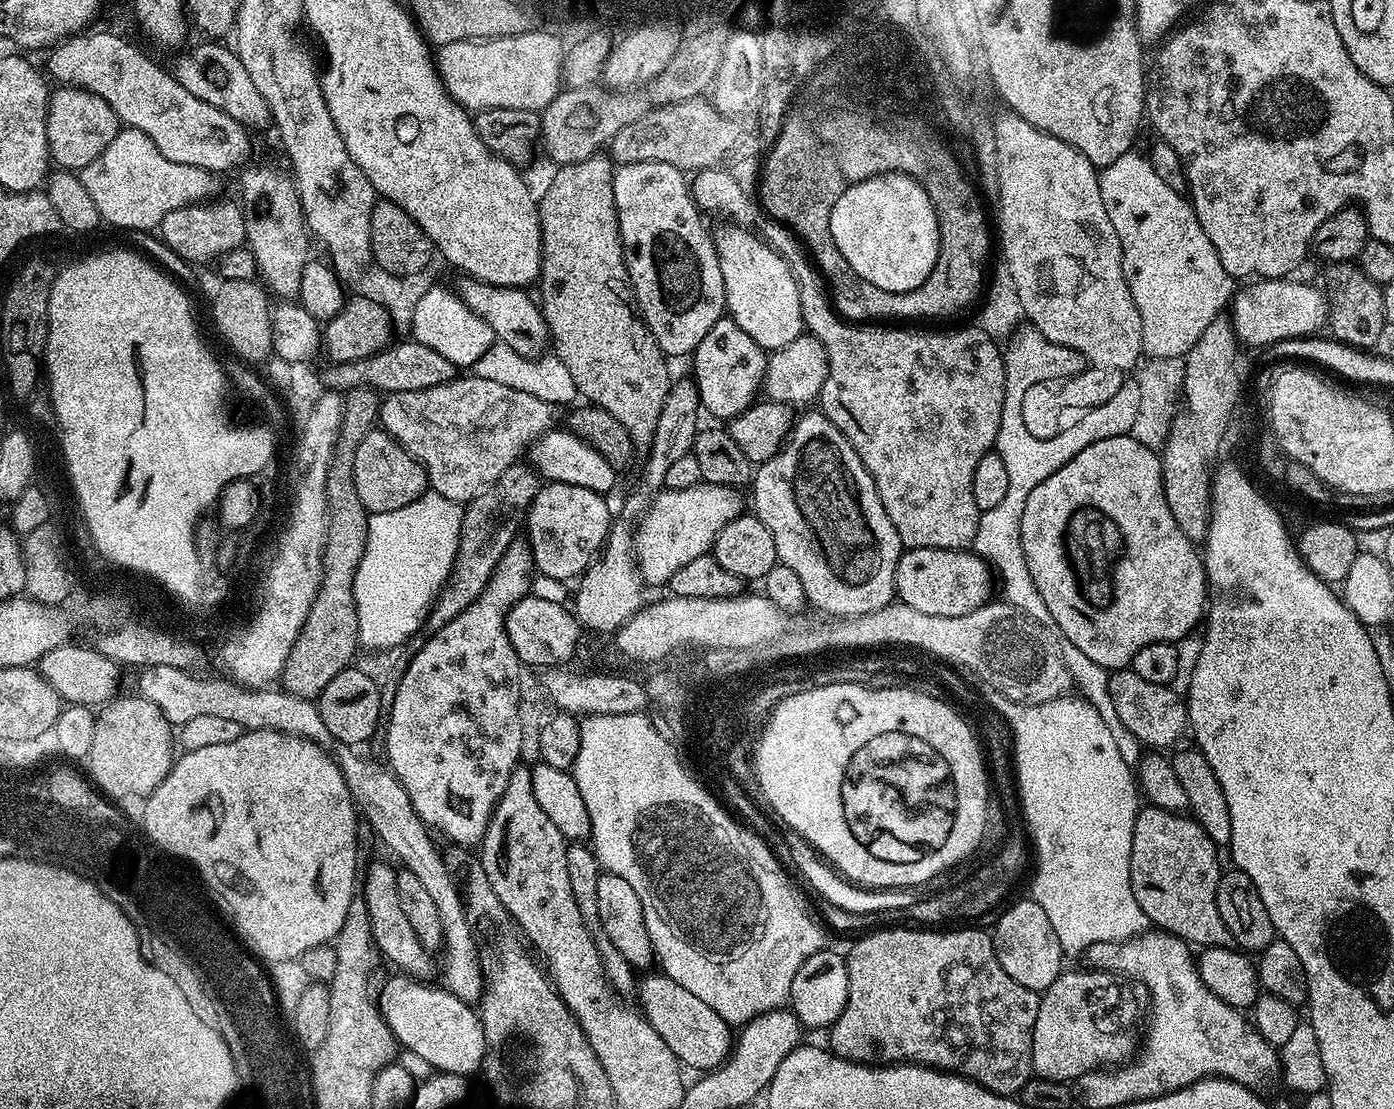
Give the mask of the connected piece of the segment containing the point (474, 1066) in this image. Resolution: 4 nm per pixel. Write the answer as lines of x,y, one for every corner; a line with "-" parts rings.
392,974
392,977
378,988
378,1007
382,1018
388,1026
397,1045
401,1049
409,1048
420,1060
425,1060
436,1072
453,1072
456,1076
471,1077
471,1072
479,1073
484,1062
484,1031
480,1025
477,1009
471,1004
462,1002
447,987
431,988
428,982
414,980
403,974

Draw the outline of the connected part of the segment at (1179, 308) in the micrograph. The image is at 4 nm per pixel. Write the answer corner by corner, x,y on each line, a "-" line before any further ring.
1130,151
1099,173
1099,193
1106,214
1118,234
1123,252
1123,274
1130,287
1131,297
1138,308
1142,327
1141,351
1149,358
1183,356
1196,344
1208,324
1233,299
1235,279
1222,266
1214,244
1202,230
1191,201
1181,192
1172,190
1159,178
1145,155

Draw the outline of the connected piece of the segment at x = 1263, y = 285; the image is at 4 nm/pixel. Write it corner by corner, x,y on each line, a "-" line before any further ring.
1260,278
1249,288
1242,287
1235,293
1230,304
1230,319
1233,330
1241,345
1249,344
1254,350
1267,348
1269,344
1279,340
1298,339
1300,337
1315,337
1320,327
1322,329
1329,323
1329,297
1319,292
1312,284
1303,284
1297,278

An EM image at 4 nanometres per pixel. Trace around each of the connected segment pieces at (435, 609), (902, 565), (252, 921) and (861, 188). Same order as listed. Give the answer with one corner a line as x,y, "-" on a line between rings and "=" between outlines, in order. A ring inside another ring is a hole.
517,462
490,486
478,498
467,501
462,518
462,530
458,554
452,567
452,573
448,576
448,582
437,596
428,613
426,621
429,629
444,628
446,622
458,618
466,606
470,606
482,594
486,582
492,576
494,566
502,554
506,554
506,546
517,539
519,530
525,523
528,508
532,499
539,494
542,487
541,477
536,475
535,468
524,462
=
910,548
901,551
898,558
896,596
899,603
914,606
922,614
942,614
942,618
970,614
989,603
992,588
994,592
992,569
972,550
=
245,731
244,735
229,744
205,746
203,750
184,752
181,760
179,757
173,763
166,779
143,801
145,828
143,831
146,833
147,839
157,849
165,848
165,850
160,850
167,853
169,857
179,858
195,869
205,885
211,891
213,888
220,895
221,902
232,911
232,920
236,923
234,932
242,941
243,947
257,961
267,962
266,960
269,960
267,963
272,966
288,961
299,961
311,948
322,948
329,942
335,941
336,935
342,930
342,922
346,922
346,914
352,905
354,899
352,891
355,888
357,891
358,888
358,868
356,872
358,809
355,802
352,801
352,795
346,786
340,765
329,753
327,756
324,752
327,751
321,745
313,744
311,740
301,740
299,736
287,736
284,732
=
890,172
849,186
838,198
838,202
834,203
833,213
830,214
830,234
834,234
834,242
838,250
842,250
842,258
850,262
854,274
887,292
914,290
922,286
922,282
926,282
940,253
940,231
932,205
933,197
928,196
924,188
923,183
909,176

